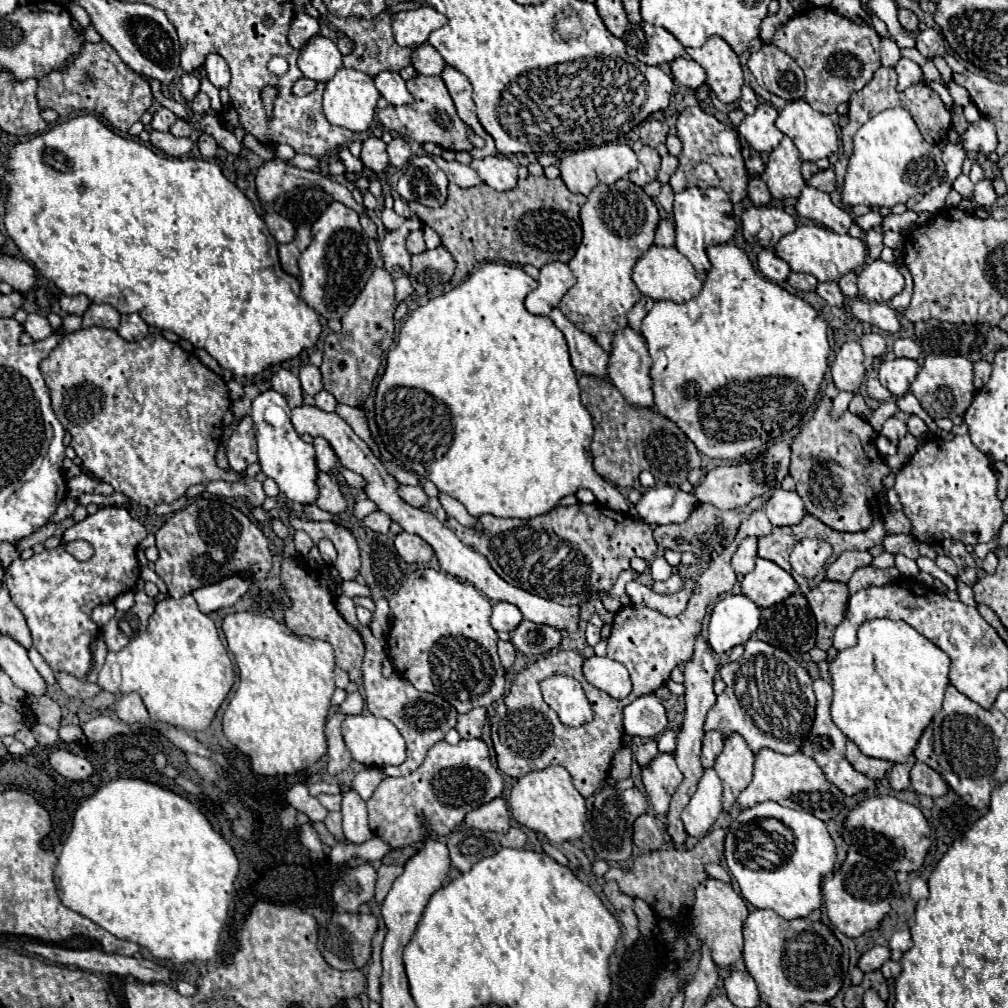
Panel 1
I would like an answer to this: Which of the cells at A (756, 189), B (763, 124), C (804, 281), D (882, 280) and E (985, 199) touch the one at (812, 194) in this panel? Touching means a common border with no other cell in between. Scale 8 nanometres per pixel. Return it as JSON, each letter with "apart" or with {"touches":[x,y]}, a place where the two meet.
{"A":"apart","B":"apart","C":"apart","D":"apart","E":"apart"}

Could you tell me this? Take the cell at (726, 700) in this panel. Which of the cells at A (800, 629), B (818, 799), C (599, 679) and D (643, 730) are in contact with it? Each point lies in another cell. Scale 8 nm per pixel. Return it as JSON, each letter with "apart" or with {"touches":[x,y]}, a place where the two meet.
{"A":{"touches":[776,647]},"B":{"touches":[777,752]},"C":"apart","D":"apart"}

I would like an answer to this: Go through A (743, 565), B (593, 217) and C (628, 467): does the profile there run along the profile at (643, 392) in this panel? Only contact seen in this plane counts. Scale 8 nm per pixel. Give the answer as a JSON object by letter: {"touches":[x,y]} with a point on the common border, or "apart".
{"A":"apart","B":{"touches":[613,337]},"C":{"touches":[625,397]}}

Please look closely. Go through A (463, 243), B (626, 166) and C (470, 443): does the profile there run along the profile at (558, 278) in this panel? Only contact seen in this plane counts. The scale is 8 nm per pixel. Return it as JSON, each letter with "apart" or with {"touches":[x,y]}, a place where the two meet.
{"A":{"touches":[553,262]},"B":"apart","C":{"touches":[525,305]}}

